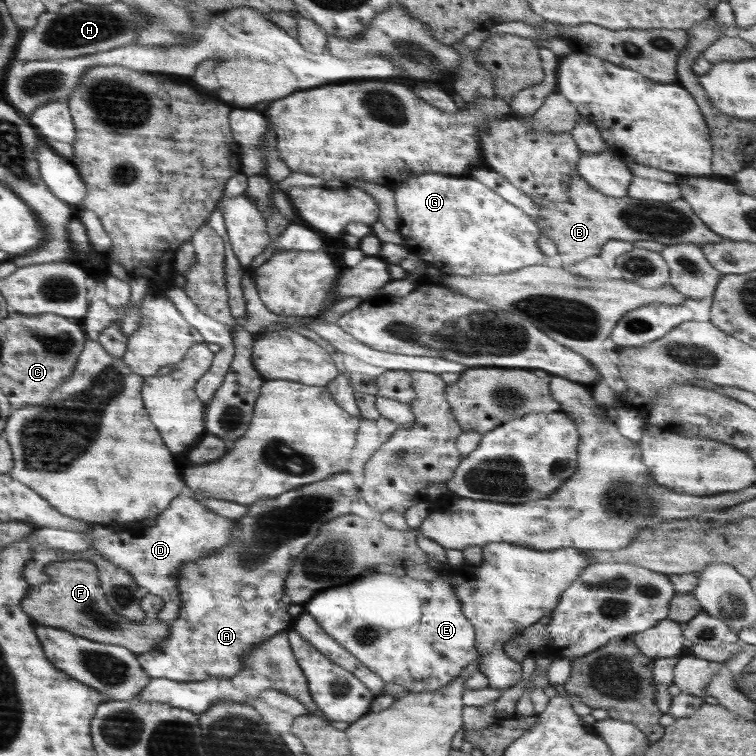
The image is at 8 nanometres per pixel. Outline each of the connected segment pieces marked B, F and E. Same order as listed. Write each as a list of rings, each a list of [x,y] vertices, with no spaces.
[[[578,170],[570,174],[568,199],[564,202],[552,202],[533,198],[540,208],[540,217],[534,217],[533,224],[539,228],[539,234],[548,236],[558,250],[563,265],[574,264],[581,260],[596,256],[606,242],[612,239],[630,241],[650,239],[670,244],[690,243],[702,246],[708,243],[724,241],[724,237],[712,232],[696,214],[686,200],[672,202],[654,202],[632,198],[606,196],[591,187]]]
[[[86,560],[50,562],[44,566],[44,573],[50,577],[50,580],[42,584],[32,585],[28,596],[21,603],[22,610],[29,614],[37,624],[64,629],[74,635],[81,635],[82,638],[93,639],[94,642],[119,644],[136,656],[152,651],[158,645],[157,642],[168,637],[168,633],[170,633],[171,624],[164,624],[158,620],[148,620],[148,618],[144,618],[142,622],[128,622],[126,618],[115,611],[105,598],[105,592],[101,588],[100,575],[94,562]]]
[[[452,573],[450,578],[438,576],[430,581],[414,580],[408,576],[396,578],[392,574],[374,574],[348,586],[322,592],[302,605],[304,612],[310,614],[343,650],[358,658],[384,682],[402,686],[406,688],[406,693],[420,694],[448,686],[479,656],[476,651],[475,628],[464,616],[454,586],[450,586],[452,579]]]

